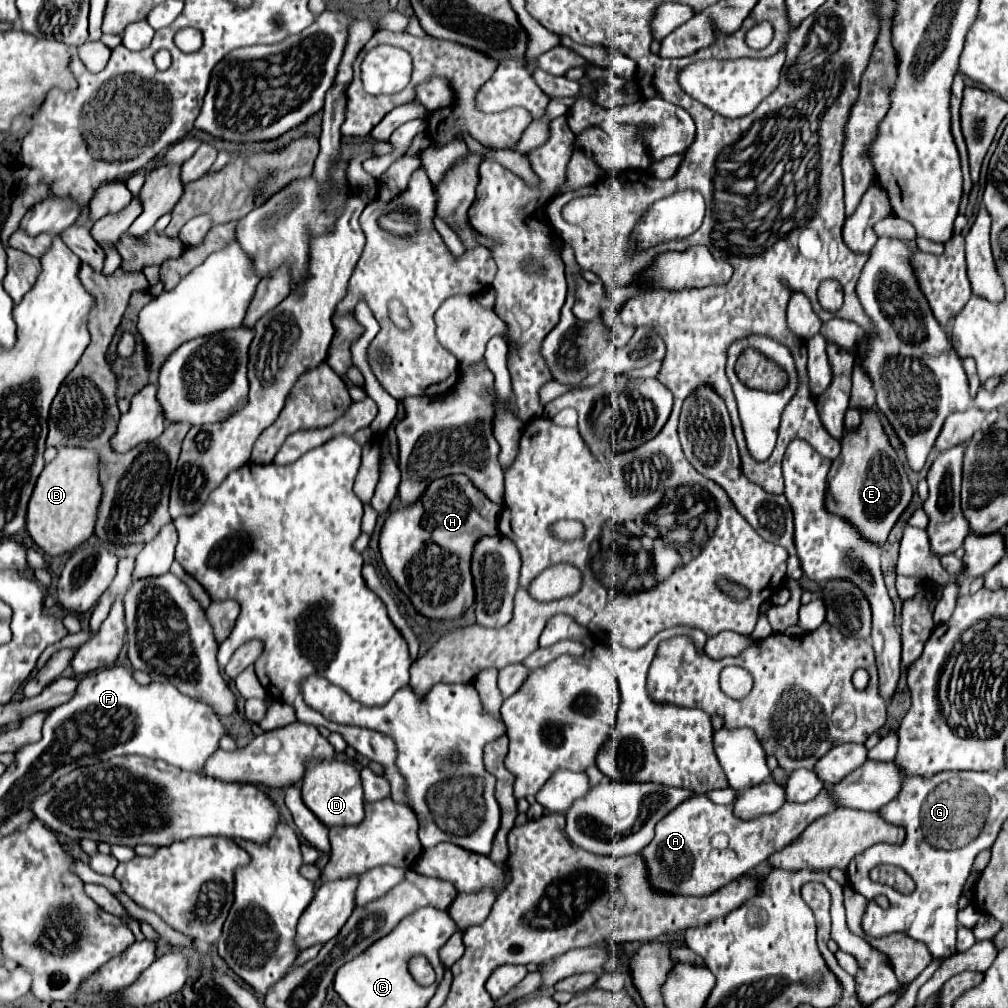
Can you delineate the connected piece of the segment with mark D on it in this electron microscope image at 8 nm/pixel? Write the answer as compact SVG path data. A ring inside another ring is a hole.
M329 760L329 762L311 762L307 766L307 774L301 784L301 796L303 804L323 822L327 828L333 826L357 826L363 820L363 786L359 772L339 760ZM323 764L323 772L321 766Z

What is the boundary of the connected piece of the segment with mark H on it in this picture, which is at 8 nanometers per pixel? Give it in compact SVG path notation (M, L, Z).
M451 474L445 478L435 480L423 498L409 508L397 508L385 522L379 538L379 550L385 568L389 570L391 578L397 582L399 590L413 602L415 610L431 620L457 620L471 608L475 600L473 592L473 578L471 578L471 550L473 544L483 536L495 536L497 530L497 516L501 506L487 500L473 482L465 474Z

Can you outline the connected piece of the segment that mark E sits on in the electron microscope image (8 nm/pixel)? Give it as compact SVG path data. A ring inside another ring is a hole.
M863 412L861 416L863 426L859 426L855 434L843 436L841 454L829 470L827 494L831 496L831 502L827 504L827 510L855 526L865 540L883 546L891 528L909 506L913 488L875 412Z

